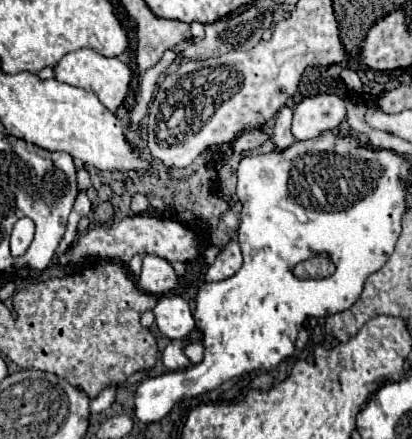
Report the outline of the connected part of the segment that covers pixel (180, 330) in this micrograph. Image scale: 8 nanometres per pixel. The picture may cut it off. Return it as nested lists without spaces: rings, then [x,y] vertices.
[[[161,296],[153,312],[161,334],[171,340],[185,340],[195,330],[191,308],[181,296]]]

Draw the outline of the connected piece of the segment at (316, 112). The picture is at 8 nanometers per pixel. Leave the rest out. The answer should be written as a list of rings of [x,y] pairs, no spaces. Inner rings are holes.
[[[317,94],[303,98],[295,106],[293,136],[297,140],[307,140],[319,136],[323,130],[337,130],[345,114],[345,102],[337,94]]]

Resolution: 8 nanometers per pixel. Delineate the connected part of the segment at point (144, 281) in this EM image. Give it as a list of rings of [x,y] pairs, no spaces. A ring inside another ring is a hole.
[[[147,254],[143,258],[143,270],[139,276],[139,288],[143,288],[147,294],[161,296],[175,288],[177,284],[177,274],[173,272],[171,264],[159,256]]]

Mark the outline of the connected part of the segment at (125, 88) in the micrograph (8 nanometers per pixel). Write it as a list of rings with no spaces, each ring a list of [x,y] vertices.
[[[83,48],[77,52],[69,52],[61,58],[61,62],[55,66],[55,78],[59,82],[71,84],[71,86],[79,86],[85,88],[89,92],[95,92],[99,96],[99,100],[103,102],[103,106],[111,112],[115,112],[123,100],[129,94],[129,82],[131,82],[131,68],[127,64],[123,64],[119,58],[107,58],[97,54],[91,48]]]

